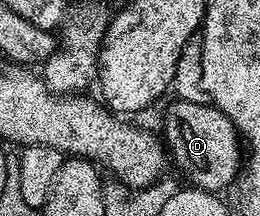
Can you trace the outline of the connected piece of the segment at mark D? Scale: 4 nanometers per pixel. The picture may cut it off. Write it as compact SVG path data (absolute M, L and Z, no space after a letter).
M177 98L172 102L162 112L162 139L170 153L171 163L180 167L191 187L223 193L223 188L237 179L242 168L242 140L234 122L230 122L230 118L226 118L226 114L211 102L199 104Z

